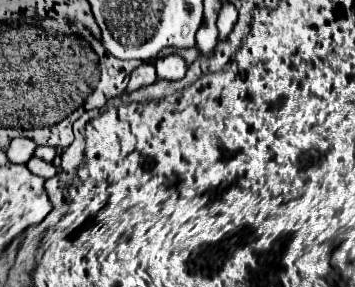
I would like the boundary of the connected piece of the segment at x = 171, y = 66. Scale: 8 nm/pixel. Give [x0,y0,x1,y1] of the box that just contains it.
[154,54,186,80]

